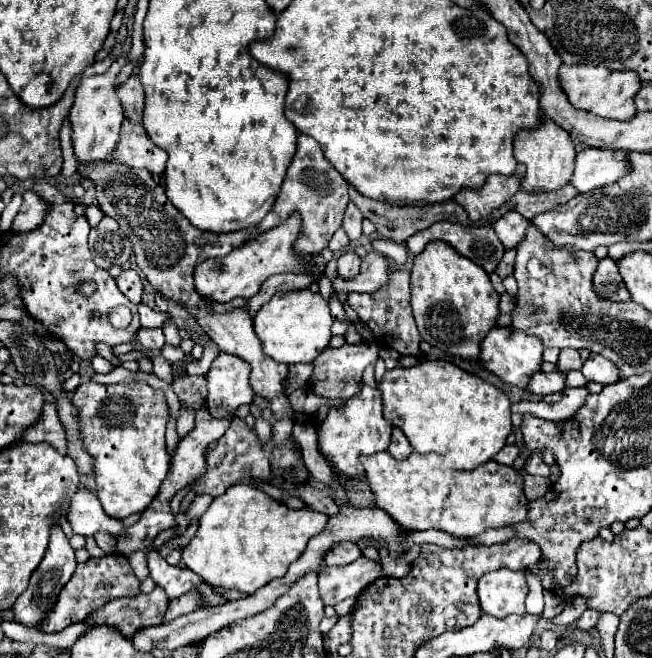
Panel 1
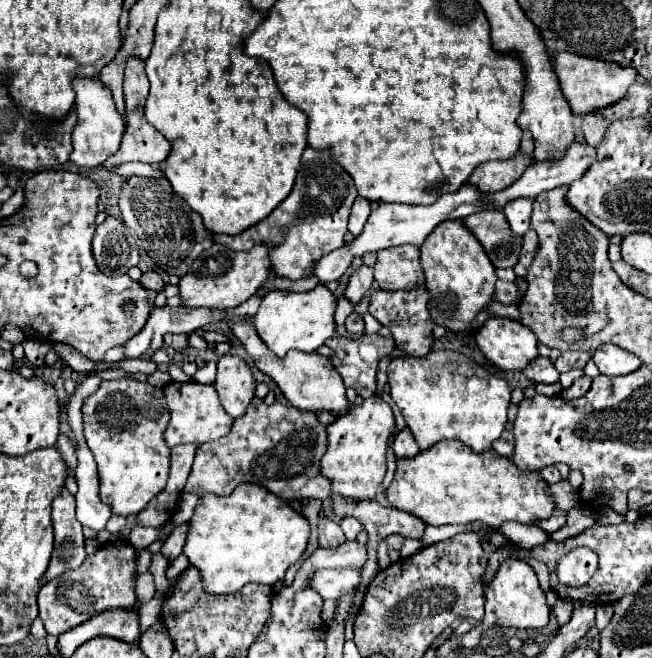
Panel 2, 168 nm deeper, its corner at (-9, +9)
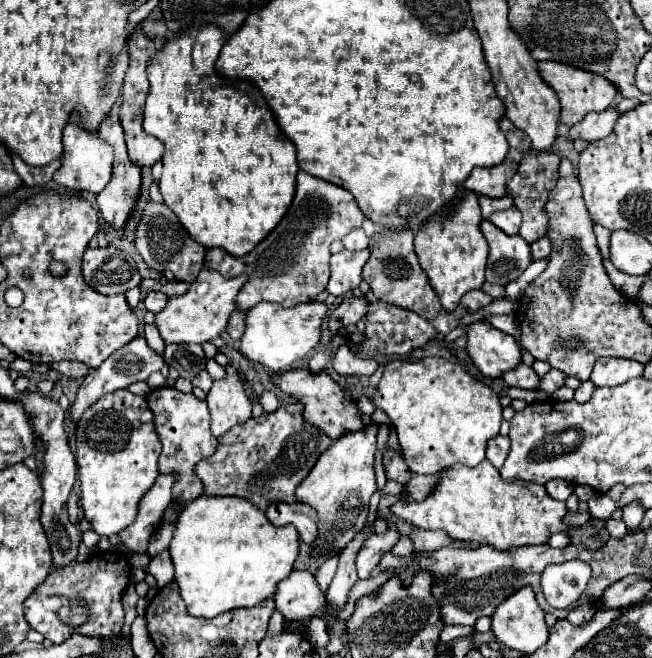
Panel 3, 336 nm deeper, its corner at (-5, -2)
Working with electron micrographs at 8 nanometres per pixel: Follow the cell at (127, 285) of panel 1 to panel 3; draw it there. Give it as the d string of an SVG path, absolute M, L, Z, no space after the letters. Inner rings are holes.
M151 291L151 293L147 293L147 297L145 297L145 307L147 307L149 311L153 311L153 313L159 313L159 311L165 309L167 301L169 301L167 295L163 295L161 291Z

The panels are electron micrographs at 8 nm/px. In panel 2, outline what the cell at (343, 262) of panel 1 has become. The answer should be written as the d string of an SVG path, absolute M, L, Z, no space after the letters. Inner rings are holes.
M361 266L357 268L351 278L349 278L349 284L347 284L347 290L345 290L345 296L357 304L369 290L371 290L371 284L373 284L373 268L369 266Z

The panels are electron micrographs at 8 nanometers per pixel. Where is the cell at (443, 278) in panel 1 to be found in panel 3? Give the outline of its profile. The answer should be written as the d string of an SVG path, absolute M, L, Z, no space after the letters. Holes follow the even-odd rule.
M463 191L455 203L441 207L433 213L423 227L415 233L415 253L423 271L429 275L431 287L437 291L441 305L447 311L453 311L461 299L471 289L481 289L485 281L485 263L487 263L487 241L481 233L481 207L479 199L471 191Z

